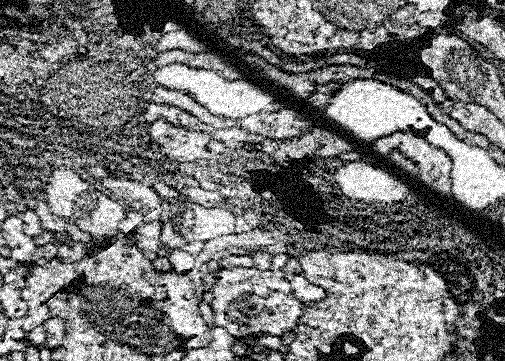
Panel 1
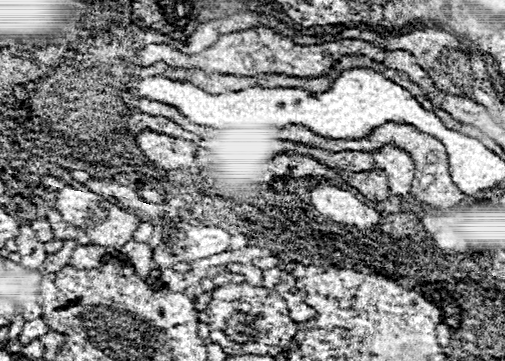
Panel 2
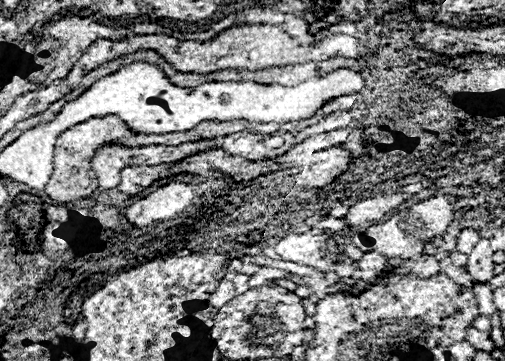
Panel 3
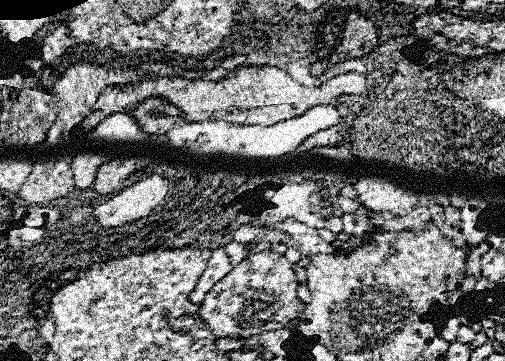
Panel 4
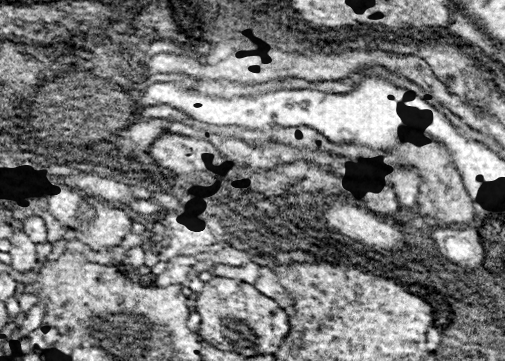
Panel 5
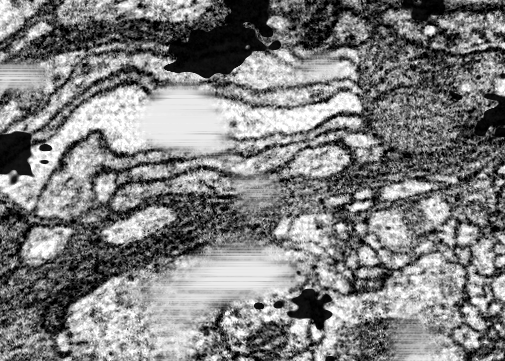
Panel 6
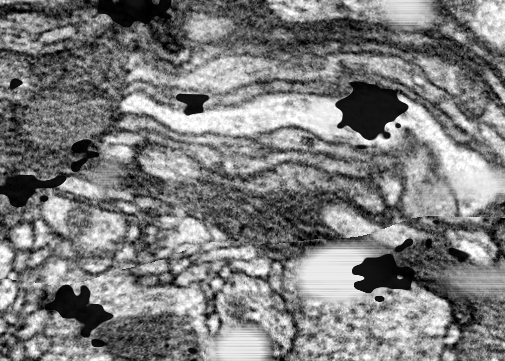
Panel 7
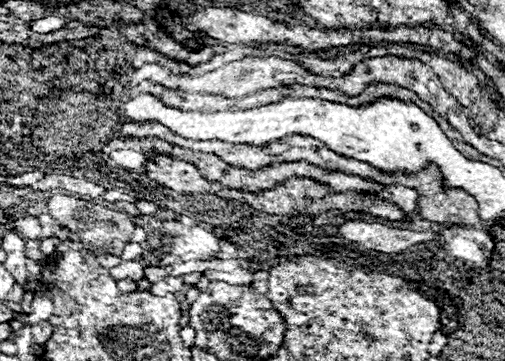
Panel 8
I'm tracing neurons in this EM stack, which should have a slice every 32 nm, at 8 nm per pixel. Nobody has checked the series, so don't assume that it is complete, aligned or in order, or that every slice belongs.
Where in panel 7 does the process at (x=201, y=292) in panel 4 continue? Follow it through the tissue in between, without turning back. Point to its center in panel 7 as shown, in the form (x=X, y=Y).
(x=277, y=277)

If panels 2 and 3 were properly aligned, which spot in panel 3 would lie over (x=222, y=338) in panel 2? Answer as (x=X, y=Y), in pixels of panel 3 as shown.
(x=289, y=340)

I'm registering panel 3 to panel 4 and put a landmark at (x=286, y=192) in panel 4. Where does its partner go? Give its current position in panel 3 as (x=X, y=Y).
(x=295, y=238)

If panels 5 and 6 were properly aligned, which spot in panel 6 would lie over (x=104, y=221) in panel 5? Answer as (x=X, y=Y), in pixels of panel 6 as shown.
(x=396, y=223)

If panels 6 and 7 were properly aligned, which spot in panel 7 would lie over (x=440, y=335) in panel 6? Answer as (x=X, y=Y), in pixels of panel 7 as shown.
(x=67, y=342)

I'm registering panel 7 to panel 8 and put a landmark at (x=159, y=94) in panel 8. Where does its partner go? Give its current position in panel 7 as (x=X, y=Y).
(x=150, y=95)

